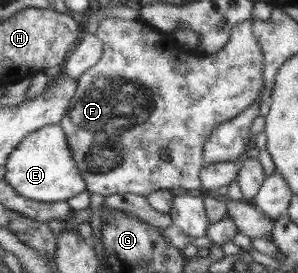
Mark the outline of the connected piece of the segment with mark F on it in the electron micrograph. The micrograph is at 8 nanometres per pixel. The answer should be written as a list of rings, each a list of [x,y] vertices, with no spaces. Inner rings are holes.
[[[117,16],[115,18],[106,17],[99,23],[96,35],[104,41],[104,56],[100,58],[100,62],[96,66],[86,70],[78,79],[76,95],[71,101],[67,117],[62,119],[61,123],[69,137],[69,146],[74,153],[74,160],[77,161],[82,176],[88,183],[88,191],[104,197],[110,196],[110,194],[126,194],[126,192],[145,197],[150,192],[161,189],[173,189],[183,193],[201,193],[200,168],[204,165],[204,145],[205,141],[209,139],[210,132],[217,125],[237,116],[244,108],[253,104],[262,90],[262,54],[252,34],[250,21],[238,22],[229,32],[228,40],[222,45],[222,49],[214,55],[204,55],[204,53],[198,53],[184,45],[179,45],[171,33],[159,31],[140,18],[125,20]],[[160,150],[168,151],[169,160],[167,162],[160,161]]]

